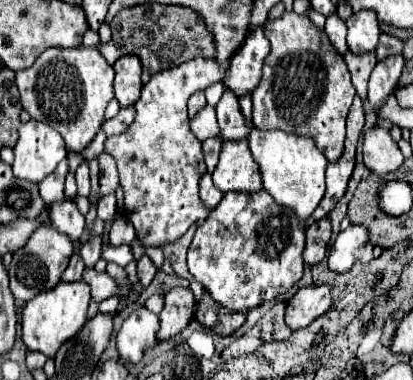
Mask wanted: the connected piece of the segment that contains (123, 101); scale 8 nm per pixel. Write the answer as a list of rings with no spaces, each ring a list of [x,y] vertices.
[[[134,55],[120,57],[114,63],[114,71],[116,71],[114,95],[116,95],[118,103],[120,103],[120,107],[134,105],[138,101],[140,89],[142,89],[142,81],[140,81],[142,65],[140,65],[140,59],[134,57]]]

